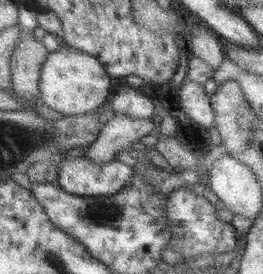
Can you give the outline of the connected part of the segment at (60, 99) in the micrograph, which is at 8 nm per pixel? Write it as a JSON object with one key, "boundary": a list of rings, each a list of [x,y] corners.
{"boundary":[[[66,45],[53,51],[45,63],[41,97],[52,109],[66,116],[86,115],[108,102],[107,98],[113,94],[113,78],[98,56]]]}

